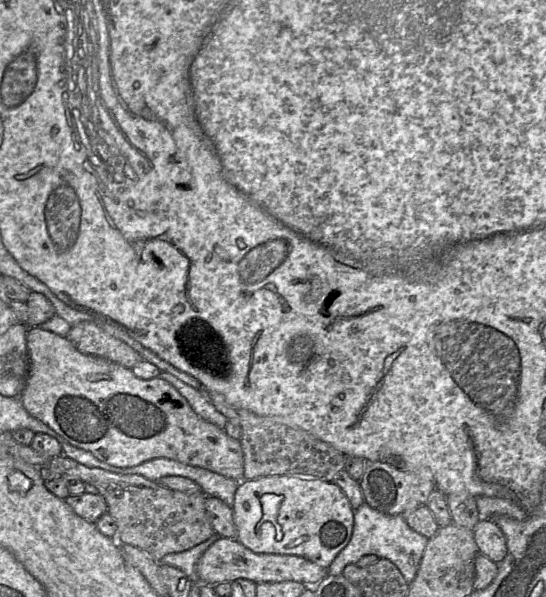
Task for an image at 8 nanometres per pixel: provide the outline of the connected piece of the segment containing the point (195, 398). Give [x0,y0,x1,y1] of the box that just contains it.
[158,371,228,429]

